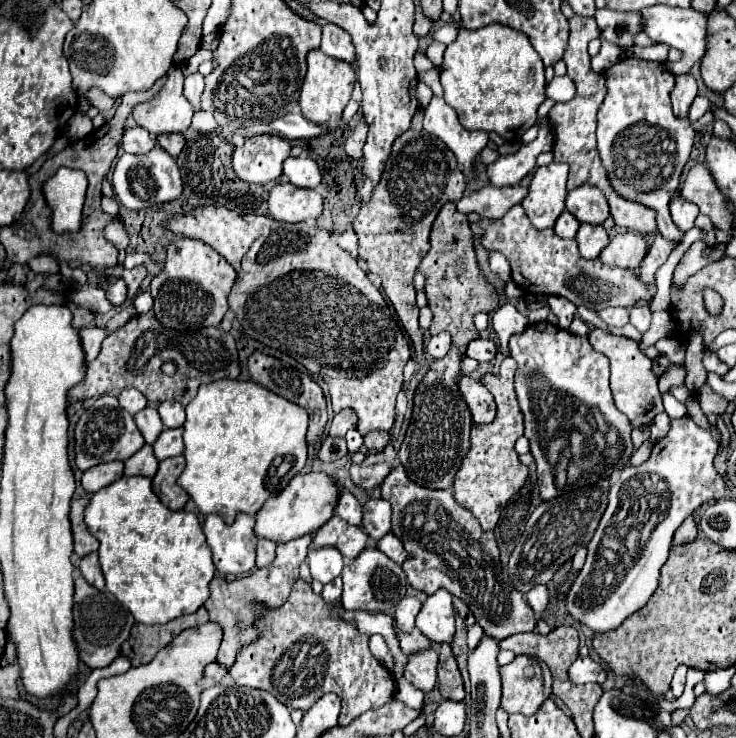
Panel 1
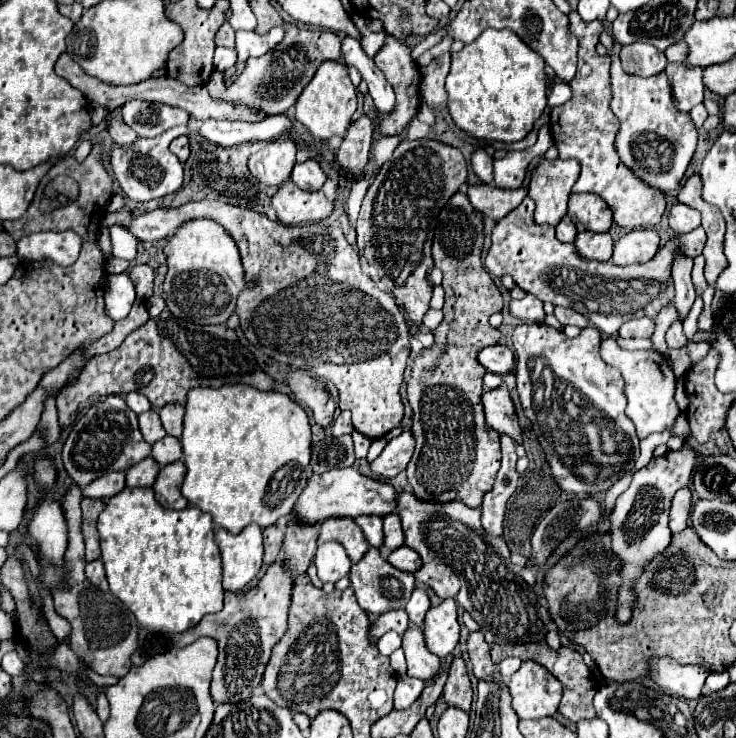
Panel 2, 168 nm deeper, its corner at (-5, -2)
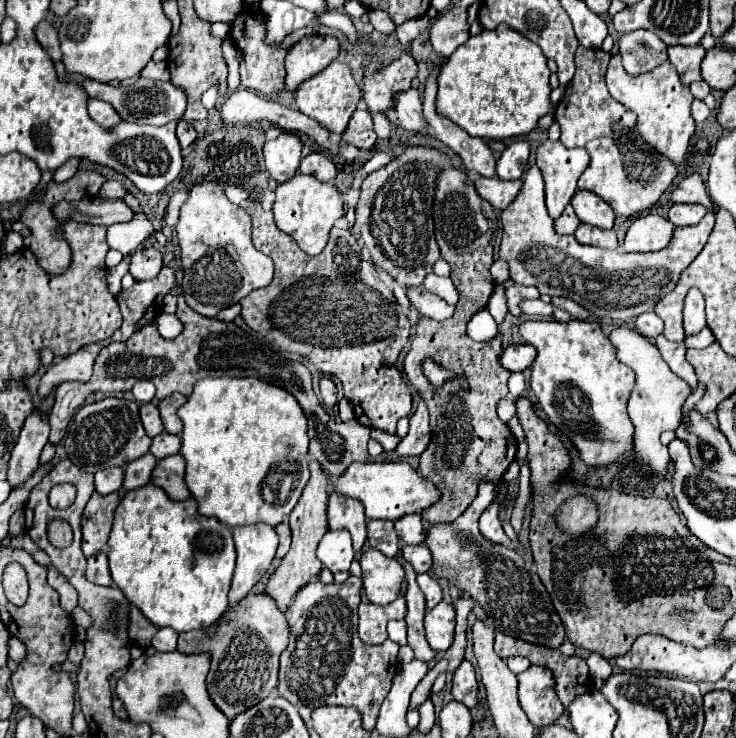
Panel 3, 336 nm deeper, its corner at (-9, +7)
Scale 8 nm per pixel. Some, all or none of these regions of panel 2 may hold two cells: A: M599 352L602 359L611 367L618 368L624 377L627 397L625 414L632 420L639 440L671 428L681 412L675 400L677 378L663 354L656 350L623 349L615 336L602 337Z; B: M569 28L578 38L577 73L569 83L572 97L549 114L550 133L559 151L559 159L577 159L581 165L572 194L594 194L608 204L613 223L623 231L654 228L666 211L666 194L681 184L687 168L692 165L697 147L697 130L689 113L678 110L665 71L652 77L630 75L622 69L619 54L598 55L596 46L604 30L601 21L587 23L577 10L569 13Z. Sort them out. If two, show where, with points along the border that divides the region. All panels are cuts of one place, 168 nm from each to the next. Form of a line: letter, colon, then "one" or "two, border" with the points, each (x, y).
A: one
B: two, border (611, 56), (609, 108), (619, 123), (614, 140), (615, 151), (636, 175), (665, 194)

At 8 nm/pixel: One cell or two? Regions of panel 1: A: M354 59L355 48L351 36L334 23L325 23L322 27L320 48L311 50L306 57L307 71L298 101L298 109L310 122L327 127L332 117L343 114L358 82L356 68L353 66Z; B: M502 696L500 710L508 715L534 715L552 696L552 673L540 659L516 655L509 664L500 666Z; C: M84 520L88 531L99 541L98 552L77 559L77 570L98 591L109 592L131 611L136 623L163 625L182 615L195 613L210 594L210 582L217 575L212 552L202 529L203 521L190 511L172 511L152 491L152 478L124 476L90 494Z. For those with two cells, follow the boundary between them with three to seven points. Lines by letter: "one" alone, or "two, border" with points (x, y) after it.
A: two, border (319, 49), (331, 57), (340, 58), (352, 65)
B: one
C: two, border (98, 552), (98, 561), (105, 581), (106, 591)

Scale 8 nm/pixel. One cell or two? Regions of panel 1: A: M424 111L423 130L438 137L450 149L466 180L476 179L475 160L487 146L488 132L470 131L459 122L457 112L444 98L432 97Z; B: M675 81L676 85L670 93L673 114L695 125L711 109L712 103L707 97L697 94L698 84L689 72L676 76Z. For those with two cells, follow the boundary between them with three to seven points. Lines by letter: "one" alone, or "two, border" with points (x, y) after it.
A: one
B: two, border (698, 95), (692, 100), (688, 108), (688, 119)

